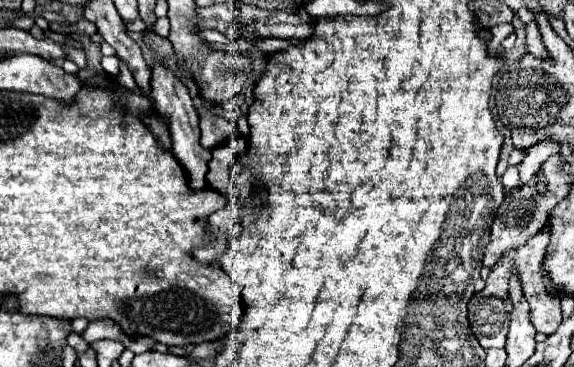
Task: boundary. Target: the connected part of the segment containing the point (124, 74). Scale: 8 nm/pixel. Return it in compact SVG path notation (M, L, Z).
M119 58L120 74L117 77L117 82L124 90L133 92L137 89L137 85L133 78L131 71L128 69L126 63Z

